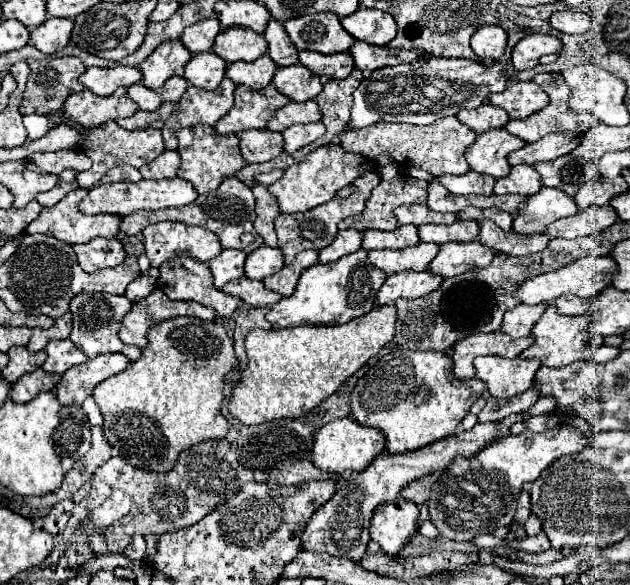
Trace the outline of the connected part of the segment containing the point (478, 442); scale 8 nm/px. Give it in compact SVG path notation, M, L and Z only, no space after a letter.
M475 424L473 430L465 430L443 438L427 448L405 452L405 454L389 454L381 452L369 468L363 472L353 472L347 480L337 482L335 496L315 512L303 532L303 548L309 552L327 552L333 556L345 556L361 562L363 546L369 542L369 520L373 510L383 502L393 502L399 498L399 492L411 480L417 480L425 474L445 470L455 456L475 456L489 442L499 438L499 424Z

